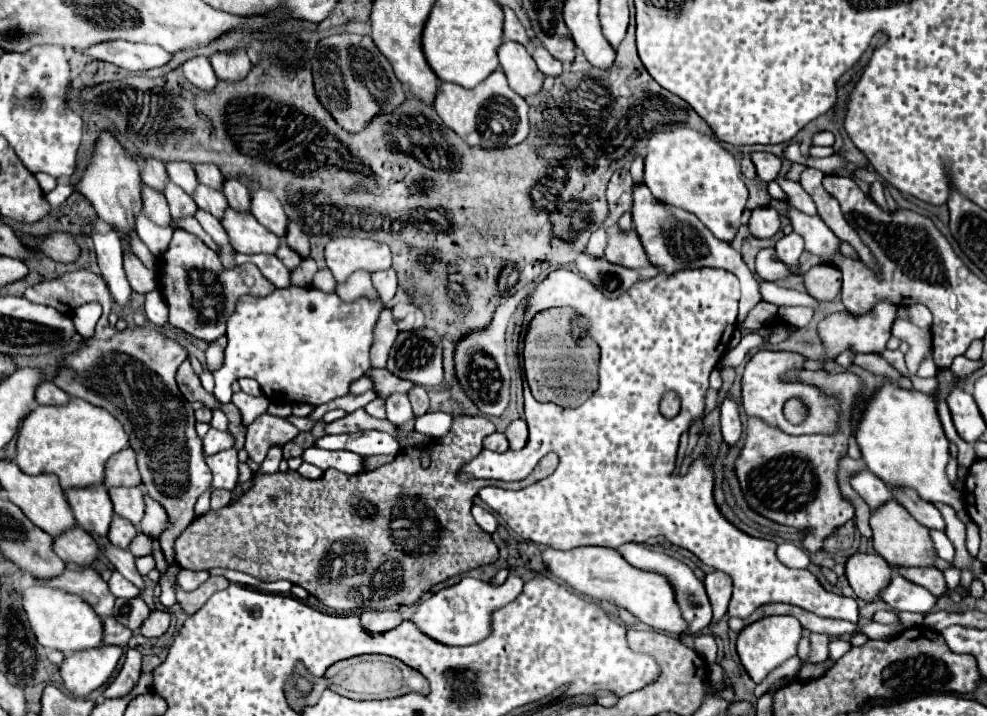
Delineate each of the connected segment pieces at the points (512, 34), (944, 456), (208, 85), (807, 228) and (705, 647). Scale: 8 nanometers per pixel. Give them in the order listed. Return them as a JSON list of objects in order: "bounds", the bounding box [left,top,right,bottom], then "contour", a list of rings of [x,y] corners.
[{"bounds":[502,6,530,46],"contour":[[[504,6],[502,10],[504,10],[504,38],[512,40],[512,42],[520,42],[522,46],[528,46],[530,36],[526,34],[526,30],[520,24],[520,20],[516,18],[516,14],[508,6]]]},{"bounds":[856,384,964,510],"contour":[[[884,384],[868,402],[864,418],[856,430],[856,440],[868,470],[896,490],[914,490],[926,502],[944,502],[954,510],[964,508],[962,494],[958,494],[948,476],[948,440],[936,414],[932,394],[916,390],[902,390],[896,384]]]},{"bounds":[182,56,216,92],"contour":[[[194,56],[194,58],[186,60],[182,64],[182,70],[184,70],[184,76],[194,86],[198,86],[200,90],[204,90],[204,92],[214,90],[214,86],[216,86],[216,74],[214,74],[214,70],[210,66],[210,60],[206,56]]]},{"bounds":[786,204,840,262],"contour":[[[790,204],[786,206],[786,214],[794,232],[804,238],[806,250],[824,258],[824,262],[830,262],[830,256],[838,250],[840,240],[832,234],[824,220],[820,216],[808,216]]]},{"bounds":[694,636,718,664],"contour":[[[696,636],[694,646],[696,646],[698,656],[702,656],[708,664],[714,664],[716,662],[718,648],[716,648],[716,640],[712,636]]]}]

